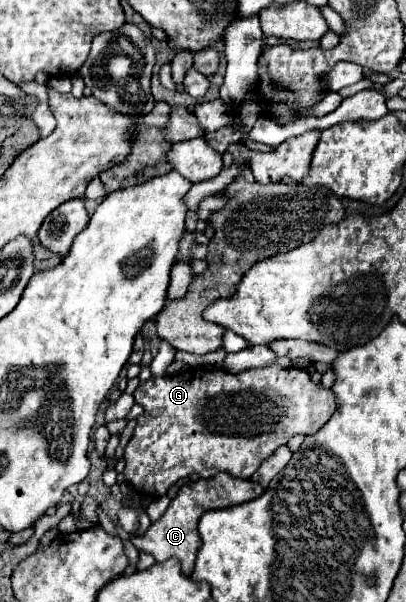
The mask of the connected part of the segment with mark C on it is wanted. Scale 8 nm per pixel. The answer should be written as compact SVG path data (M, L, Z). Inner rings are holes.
M223 471L209 477L209 479L197 479L197 481L187 483L179 489L177 497L169 503L163 517L159 521L151 523L151 527L147 529L147 533L143 537L133 537L130 541L139 551L151 553L155 557L155 561L159 561L159 563L167 561L171 557L179 559L183 575L189 577L193 567L195 567L197 547L201 545L201 539L199 539L199 533L197 533L199 517L205 511L211 511L211 509L221 509L221 507L233 507L233 505L247 503L255 497L259 497L261 493L263 493L261 485L257 485L253 481L247 481L247 479L237 479L237 477L233 477L229 473L223 473Z

